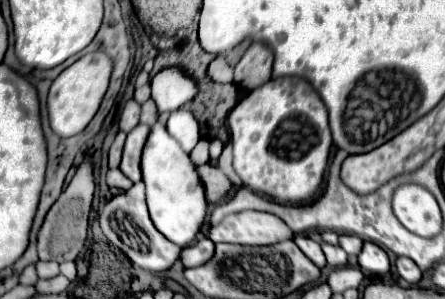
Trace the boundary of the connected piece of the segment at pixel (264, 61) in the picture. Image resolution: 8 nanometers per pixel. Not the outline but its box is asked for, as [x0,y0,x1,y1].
[234,41,274,91]

